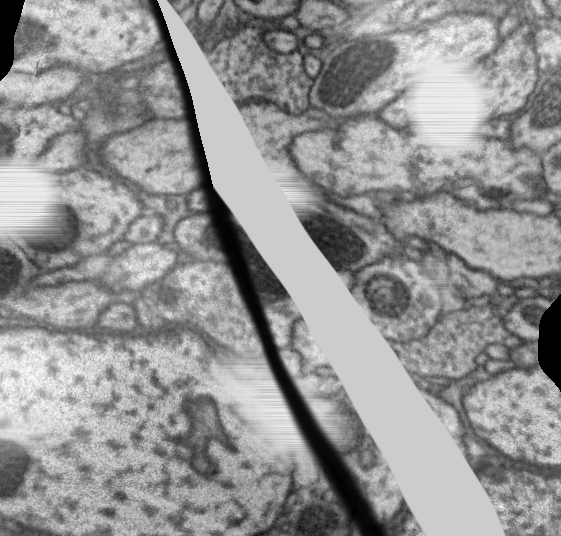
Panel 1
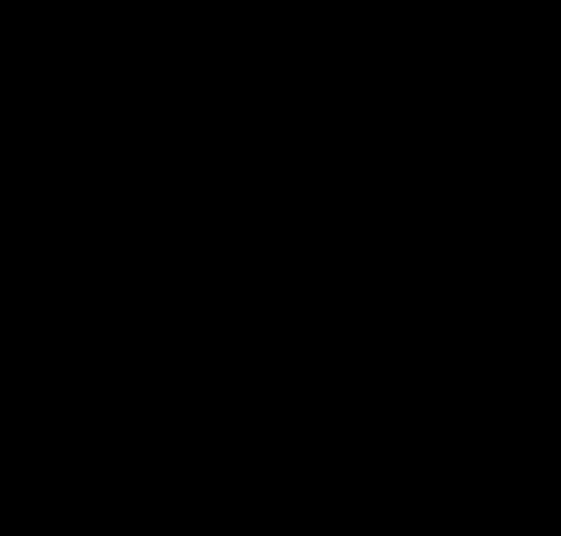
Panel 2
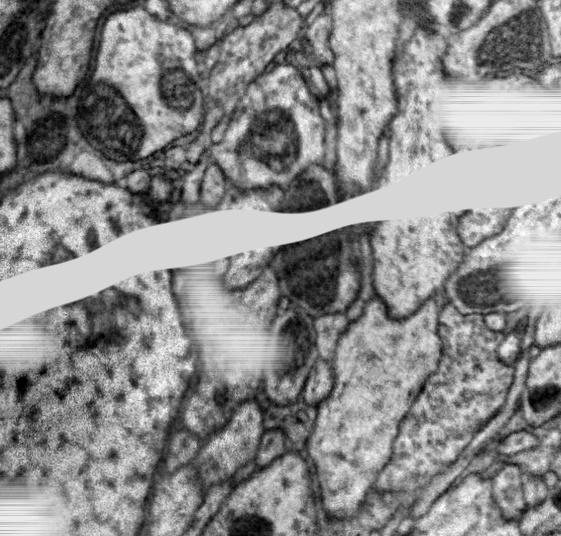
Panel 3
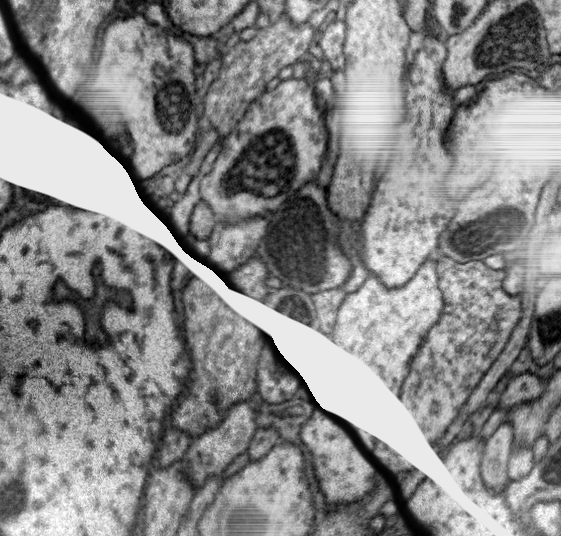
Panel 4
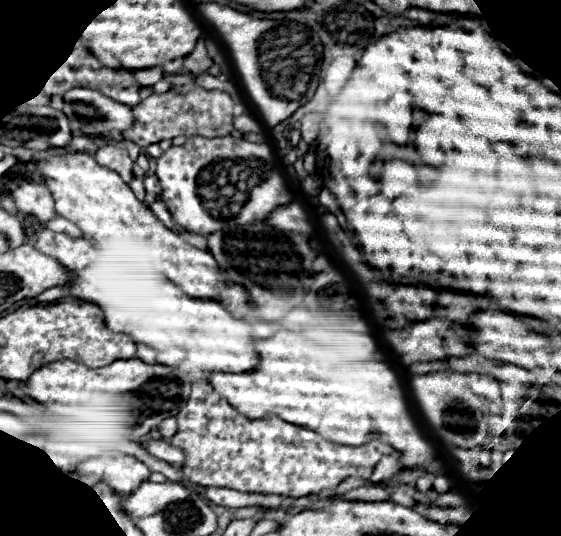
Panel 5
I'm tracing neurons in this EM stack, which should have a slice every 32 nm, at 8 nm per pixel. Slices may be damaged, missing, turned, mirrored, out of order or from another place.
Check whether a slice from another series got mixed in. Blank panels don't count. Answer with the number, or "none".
none

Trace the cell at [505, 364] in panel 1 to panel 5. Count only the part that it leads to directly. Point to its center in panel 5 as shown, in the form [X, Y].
[149, 77]

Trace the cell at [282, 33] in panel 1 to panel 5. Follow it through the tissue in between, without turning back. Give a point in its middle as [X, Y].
[160, 449]

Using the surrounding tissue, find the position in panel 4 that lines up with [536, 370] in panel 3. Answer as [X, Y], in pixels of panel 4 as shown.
[544, 301]

